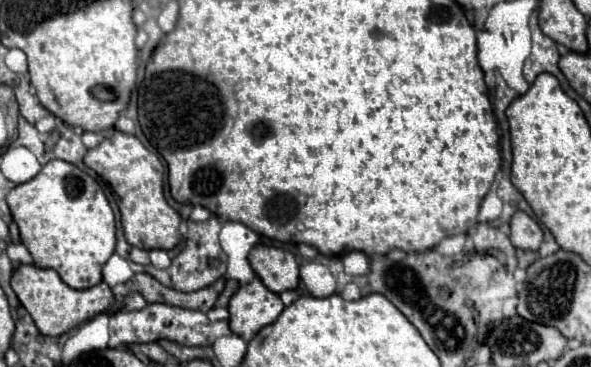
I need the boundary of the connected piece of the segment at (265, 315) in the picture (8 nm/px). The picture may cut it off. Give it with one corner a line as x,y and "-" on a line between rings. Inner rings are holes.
259,278
239,286
229,302
229,326
249,342
263,326
273,324
283,310
281,298
267,290

